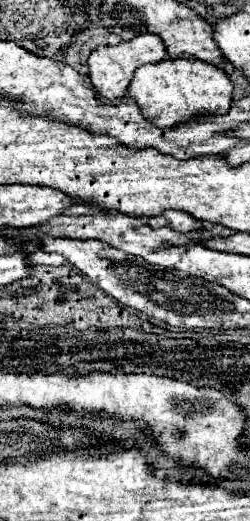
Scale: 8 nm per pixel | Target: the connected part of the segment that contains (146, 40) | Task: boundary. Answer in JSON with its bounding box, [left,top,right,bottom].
[88,34,166,102]

